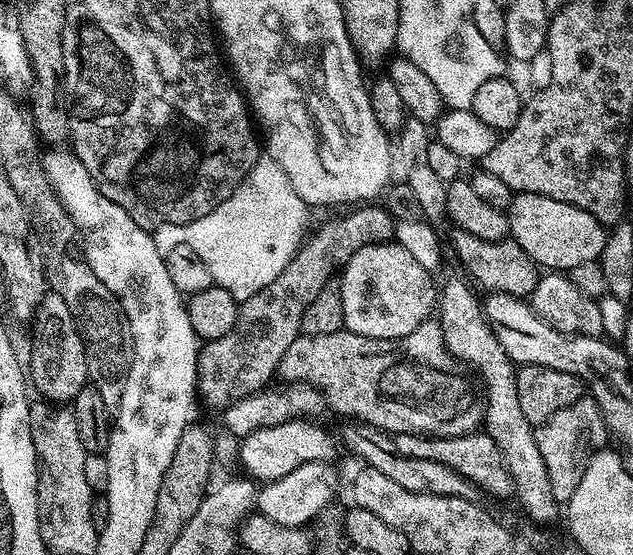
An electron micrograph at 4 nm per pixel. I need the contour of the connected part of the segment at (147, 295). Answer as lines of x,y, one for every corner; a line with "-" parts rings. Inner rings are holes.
50,151
41,156
40,162
42,168
46,171
48,181
52,185
55,193
58,194
62,203
69,210
74,211
74,215
78,216
78,221
82,223
82,227
86,227
86,231
90,231
90,259
94,259
94,267
98,267
96,274
102,275
102,279
106,279
106,283
110,283
110,287
114,287
114,291
118,291
118,295
122,295
122,303
126,303
126,311
130,311
130,319
134,319
134,339
138,339
138,363
134,363
134,375
130,375
130,387
126,389
126,400
123,402
122,410
122,431
118,431
118,435
182,435
184,429
189,427
194,415
194,395
199,394
198,390
198,353
200,350
200,340
198,334
192,329
192,323
186,323
186,315
182,315
182,303
178,303
178,299
182,296
182,292
178,291
176,285
172,283
166,268
166,260
163,252
158,252
158,247
154,244
155,236
151,232
145,231
143,227
134,227
132,217
128,217
128,213
124,213
124,209
120,209
120,205
116,205
112,201
108,201
108,197
104,197
104,193
100,193
97,183
88,173
88,169
84,169
84,165
78,160
77,155
67,153
67,155
57,155
56,152

